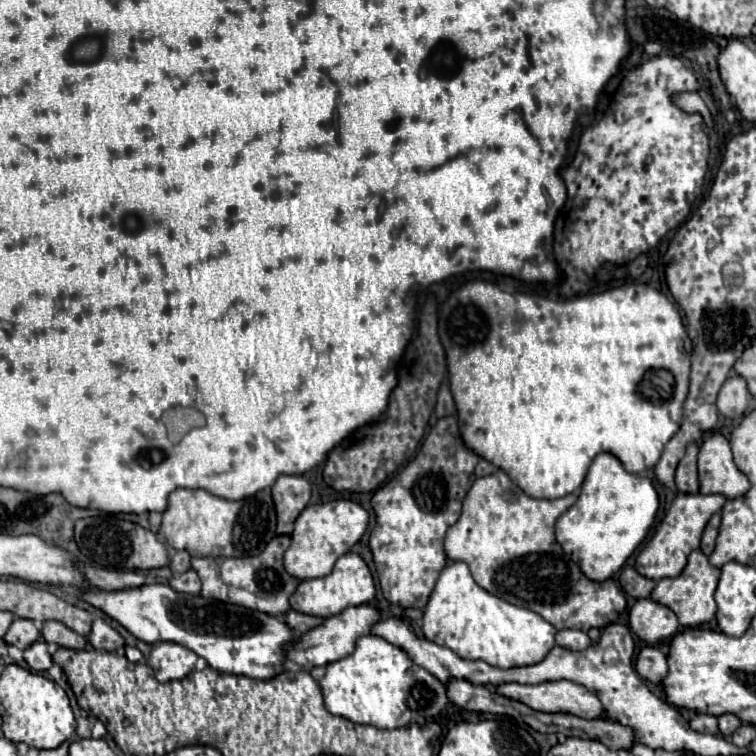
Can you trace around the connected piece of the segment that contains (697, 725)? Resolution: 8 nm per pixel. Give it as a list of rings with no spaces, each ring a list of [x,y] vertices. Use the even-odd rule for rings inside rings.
[[[694,713],[690,717],[690,727],[694,731],[700,731],[700,733],[712,733],[712,735],[716,735],[718,733],[718,719],[714,715]]]

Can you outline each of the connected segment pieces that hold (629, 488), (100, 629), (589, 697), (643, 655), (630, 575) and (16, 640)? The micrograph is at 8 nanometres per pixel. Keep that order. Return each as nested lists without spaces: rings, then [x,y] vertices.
[[[600,453],[588,469],[578,501],[556,521],[556,539],[566,557],[572,559],[588,579],[606,581],[620,571],[626,559],[644,541],[656,511],[658,493],[652,481],[628,473],[614,455]]]
[[[96,619],[92,623],[92,631],[88,635],[88,645],[92,649],[106,649],[106,651],[116,651],[118,647],[126,645],[124,639],[120,637],[118,631],[114,631],[108,623],[104,623],[102,619]]]
[[[546,681],[540,685],[504,683],[496,691],[544,713],[572,713],[582,719],[598,719],[602,715],[600,699],[572,681]]]
[[[644,647],[636,659],[636,671],[646,681],[660,685],[664,681],[664,677],[668,675],[666,655],[656,647]]]
[[[624,567],[622,573],[620,573],[620,585],[622,585],[622,589],[624,589],[626,595],[630,595],[634,599],[642,599],[642,597],[650,595],[650,591],[654,589],[656,583],[652,579],[642,577],[632,567]]]
[[[16,617],[14,623],[10,625],[8,633],[4,635],[4,641],[6,641],[8,645],[18,647],[18,649],[26,649],[26,647],[32,645],[38,637],[40,637],[40,629],[38,629],[38,625],[36,625],[34,621]]]

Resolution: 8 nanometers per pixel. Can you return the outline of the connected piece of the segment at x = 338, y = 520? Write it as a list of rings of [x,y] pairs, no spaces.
[[[330,501],[308,505],[296,519],[292,531],[292,543],[284,553],[284,567],[296,579],[324,577],[332,571],[340,555],[348,553],[350,547],[360,541],[368,527],[368,513],[354,501]]]

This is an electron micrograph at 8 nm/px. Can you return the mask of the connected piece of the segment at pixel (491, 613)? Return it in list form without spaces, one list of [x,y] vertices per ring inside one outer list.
[[[466,563],[444,567],[428,599],[422,617],[422,633],[428,641],[452,649],[462,659],[480,659],[492,667],[512,669],[540,663],[554,647],[556,629],[534,611],[516,607],[484,591],[470,575]]]

